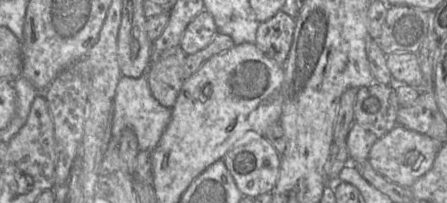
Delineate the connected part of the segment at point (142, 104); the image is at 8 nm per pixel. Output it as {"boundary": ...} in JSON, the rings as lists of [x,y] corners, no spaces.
{"boundary":[[[146,75],[138,78],[121,76],[114,97],[109,146],[118,146],[124,129],[134,131],[139,151],[152,152],[171,119],[171,109],[162,106],[151,94]]]}

